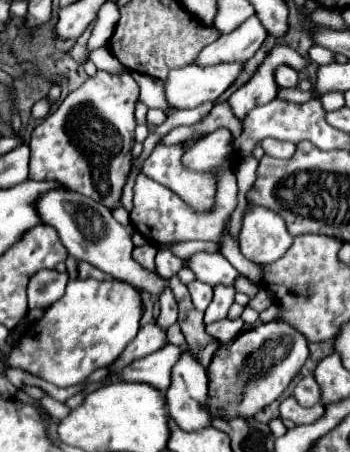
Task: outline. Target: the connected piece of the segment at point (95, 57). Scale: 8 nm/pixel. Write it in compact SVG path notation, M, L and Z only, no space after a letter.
M104 45L104 47L90 53L90 59L96 65L96 69L104 69L108 73L126 73L128 69L122 67L120 61L116 61L116 57L112 57L112 53L108 53L108 51L110 49Z

